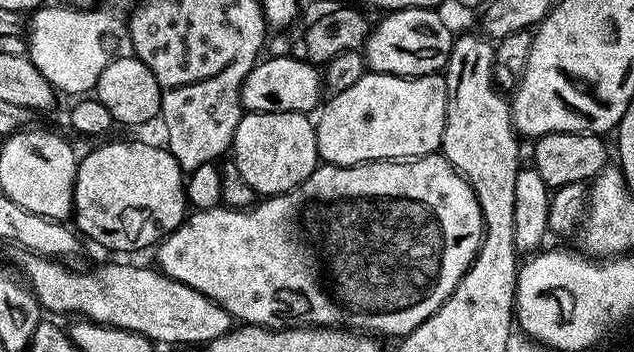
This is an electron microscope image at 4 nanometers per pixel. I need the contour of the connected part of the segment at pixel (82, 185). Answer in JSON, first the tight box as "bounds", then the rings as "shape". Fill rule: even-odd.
{"bounds":[71,140,186,250],"shape":[[[132,140],[109,142],[106,146],[95,147],[86,158],[84,155],[78,161],[71,218],[86,239],[89,237],[109,250],[145,250],[148,246],[156,247],[161,239],[178,230],[186,217],[185,178],[181,165],[169,149]]]}

